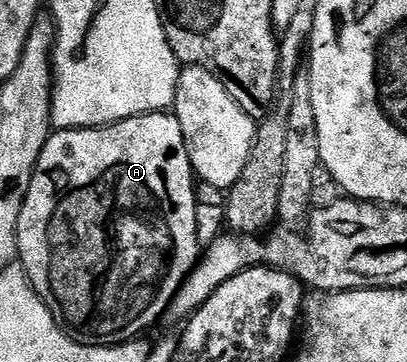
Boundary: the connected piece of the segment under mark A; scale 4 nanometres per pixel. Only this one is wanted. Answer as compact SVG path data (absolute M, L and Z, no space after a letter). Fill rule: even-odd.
M171 111L147 112L144 116L131 116L119 120L116 124L106 124L103 128L69 128L51 133L36 163L36 169L30 182L30 190L24 199L22 214L18 214L18 230L16 231L16 251L19 263L24 266L32 288L42 298L42 302L50 310L56 325L72 340L79 344L99 344L115 346L126 344L141 335L143 328L148 328L156 319L163 317L176 296L176 291L184 284L184 280L196 267L202 255L200 244L200 224L196 221L198 205L196 203L197 185L194 181L192 163L186 150L186 142L182 138L182 126L178 126L178 118Z

